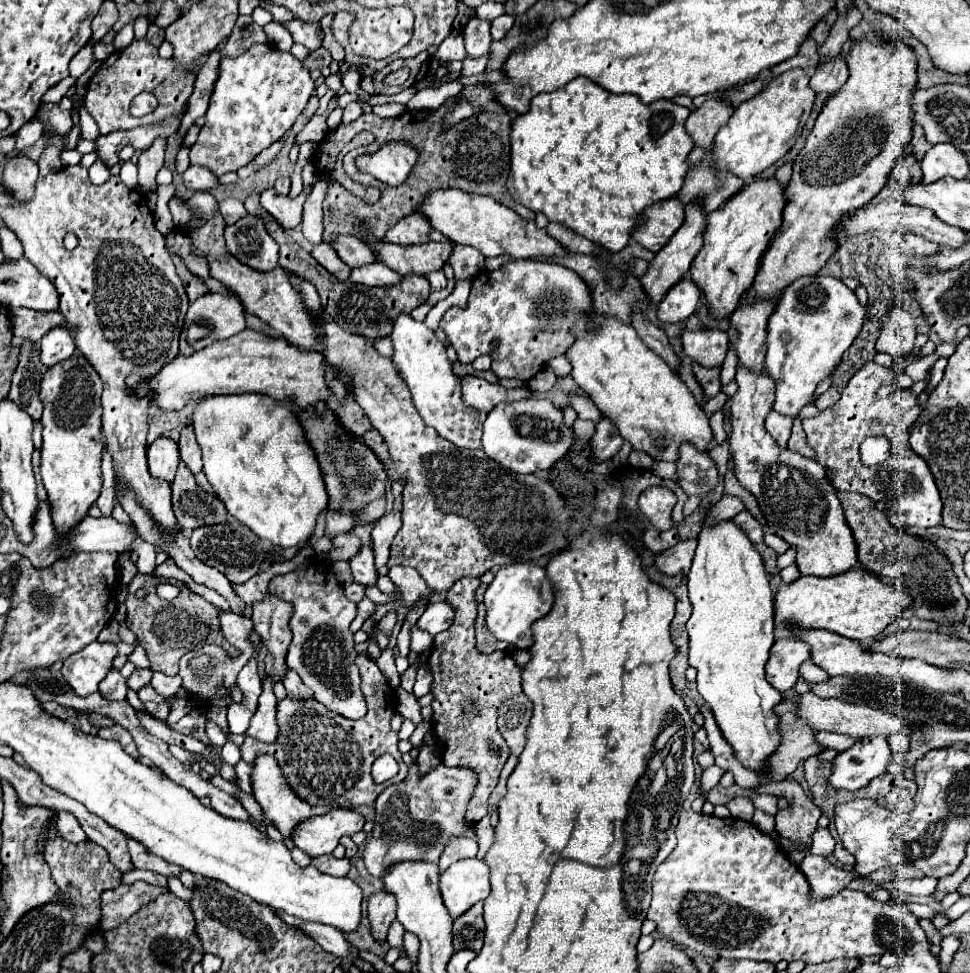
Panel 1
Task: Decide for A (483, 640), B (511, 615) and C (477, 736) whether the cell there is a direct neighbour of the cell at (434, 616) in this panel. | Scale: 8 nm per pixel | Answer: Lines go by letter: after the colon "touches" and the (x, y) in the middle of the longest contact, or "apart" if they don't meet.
A: apart
B: apart
C: touches (452, 618)

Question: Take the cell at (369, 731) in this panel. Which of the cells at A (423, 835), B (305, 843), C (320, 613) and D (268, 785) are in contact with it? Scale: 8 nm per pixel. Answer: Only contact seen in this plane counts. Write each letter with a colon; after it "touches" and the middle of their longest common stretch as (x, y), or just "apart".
A: touches (390, 785)
B: touches (344, 807)
C: touches (360, 691)
D: touches (287, 781)

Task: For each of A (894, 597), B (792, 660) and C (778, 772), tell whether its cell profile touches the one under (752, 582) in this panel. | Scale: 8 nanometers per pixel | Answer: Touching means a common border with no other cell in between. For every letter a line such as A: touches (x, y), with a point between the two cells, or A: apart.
A: touches (773, 611)
B: touches (766, 674)
C: touches (779, 736)

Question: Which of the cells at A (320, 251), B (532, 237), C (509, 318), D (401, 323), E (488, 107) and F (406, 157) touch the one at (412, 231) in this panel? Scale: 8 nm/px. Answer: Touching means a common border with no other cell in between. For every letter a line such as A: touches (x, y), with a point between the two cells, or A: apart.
A: apart
B: touches (427, 218)
C: apart
D: apart
E: touches (399, 221)
F: apart

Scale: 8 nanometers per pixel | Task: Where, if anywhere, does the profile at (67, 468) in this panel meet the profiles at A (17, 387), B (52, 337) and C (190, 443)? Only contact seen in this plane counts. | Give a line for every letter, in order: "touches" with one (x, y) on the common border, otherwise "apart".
A: touches (39, 393)
B: touches (62, 360)
C: apart

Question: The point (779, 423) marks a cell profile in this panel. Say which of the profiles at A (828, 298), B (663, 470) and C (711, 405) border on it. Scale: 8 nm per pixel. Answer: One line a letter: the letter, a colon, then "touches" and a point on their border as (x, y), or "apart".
A: touches (782, 414)
B: apart
C: apart

